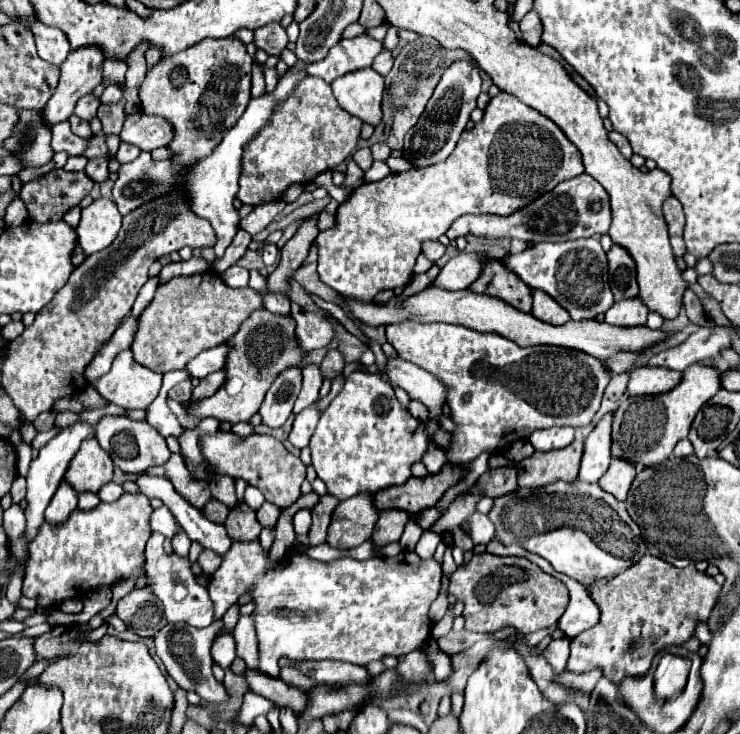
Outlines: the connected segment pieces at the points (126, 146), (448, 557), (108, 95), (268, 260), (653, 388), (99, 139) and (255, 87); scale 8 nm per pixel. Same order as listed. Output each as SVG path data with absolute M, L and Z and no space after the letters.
M120 143L120 149L118 149L118 153L116 153L116 159L118 159L120 163L130 163L130 161L134 161L138 155L140 155L140 147L134 147L134 145L130 145L130 143Z
M447 547L444 557L443 557L443 562L442 562L442 574L443 576L450 578L452 577L452 574L456 571L458 566L455 564L453 556L452 556L452 549L453 547Z
M110 85L110 87L105 87L104 93L102 93L100 100L101 103L104 104L112 104L120 101L122 96L123 94L121 89L118 89L116 85Z
M252 241L248 246L250 250L257 250L258 248L262 248L262 258L267 266L273 265L276 262L279 249L275 244Z
M636 367L630 373L628 391L630 395L658 395L672 391L684 373L662 369L662 367Z
M100 131L96 135L90 137L90 147L86 151L82 151L84 157L92 159L92 157L106 157L108 155L108 147L106 147L106 135Z
M252 63L252 97L264 93L264 67L260 63Z

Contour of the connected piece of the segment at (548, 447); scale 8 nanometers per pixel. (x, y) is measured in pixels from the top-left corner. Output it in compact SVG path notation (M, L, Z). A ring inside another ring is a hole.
M550 427L550 429L538 429L530 435L530 443L536 451L554 451L570 445L574 441L574 429L572 427Z

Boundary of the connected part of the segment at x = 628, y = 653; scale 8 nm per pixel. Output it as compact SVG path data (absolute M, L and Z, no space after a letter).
M644 555L640 559L640 563L618 573L616 577L612 577L604 583L586 585L588 595L600 609L600 621L592 629L580 633L578 637L574 637L570 641L570 659L568 659L566 669L572 673L586 673L590 669L600 669L602 675L606 675L616 685L626 675L636 675L636 677L646 675L650 671L652 659L658 651L662 651L670 645L684 645L690 637L694 637L696 625L708 621L708 617L716 605L720 589L722 587L712 577L698 571L694 565L678 569L654 555Z

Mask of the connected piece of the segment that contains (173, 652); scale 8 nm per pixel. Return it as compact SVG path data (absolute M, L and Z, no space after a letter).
M222 619L214 621L206 629L196 629L186 623L176 623L176 625L166 625L158 631L154 637L156 641L156 655L164 663L168 675L184 689L184 691L194 691L198 693L206 703L222 705L228 701L228 693L222 683L218 683L212 675L212 657L210 657L210 645L214 637L224 629Z

